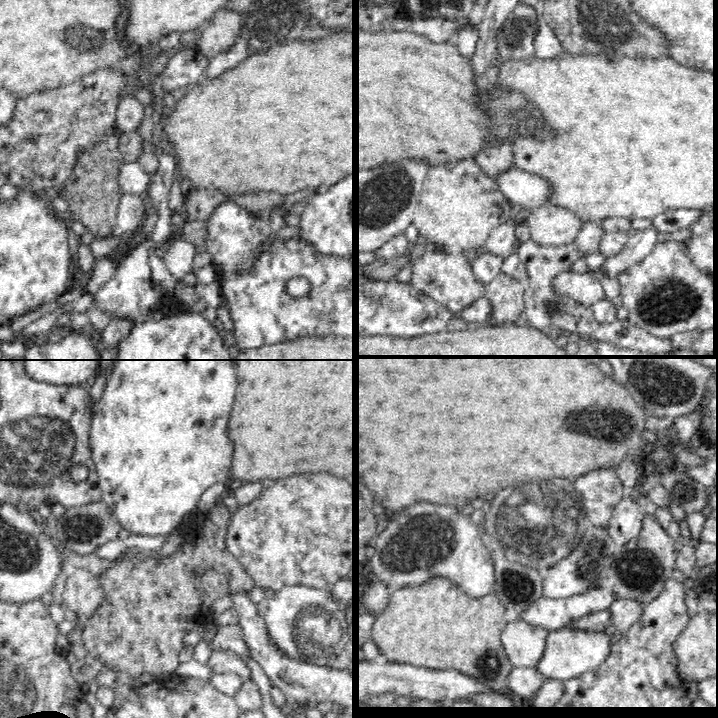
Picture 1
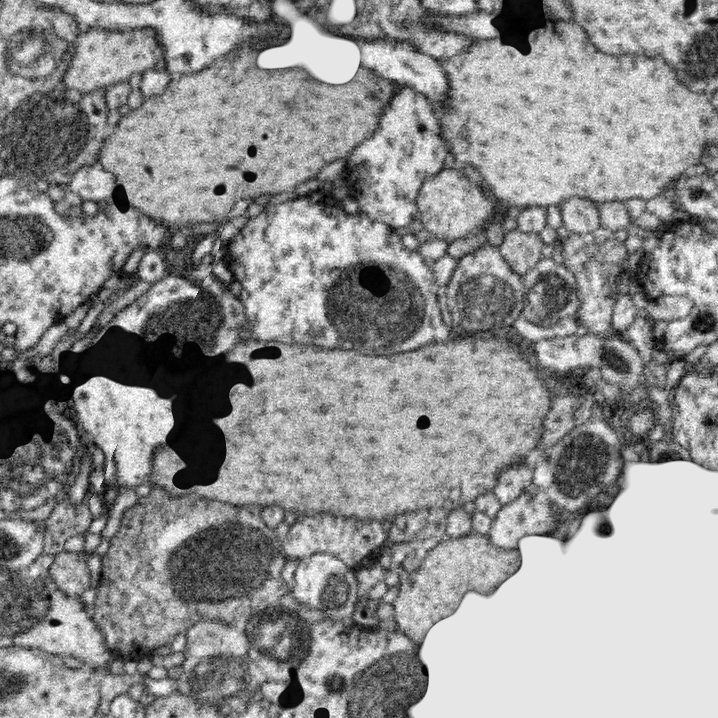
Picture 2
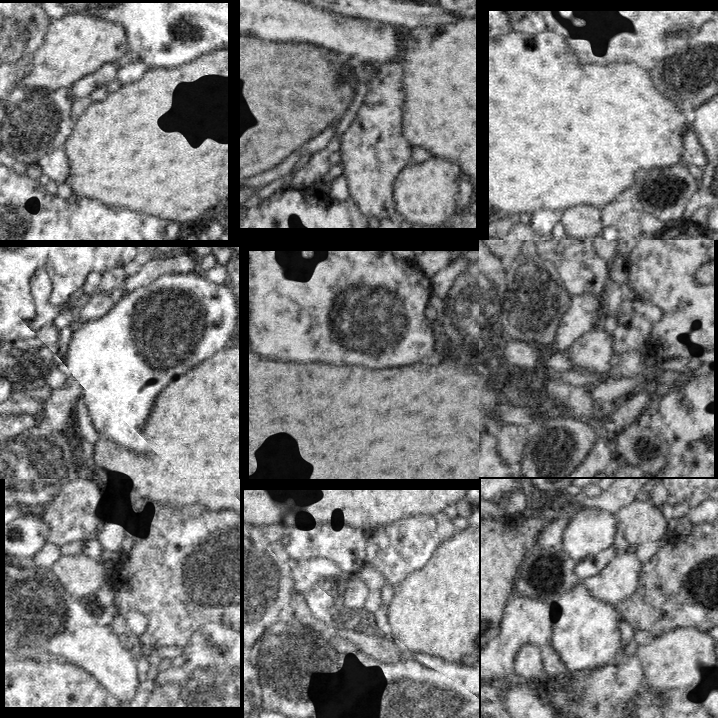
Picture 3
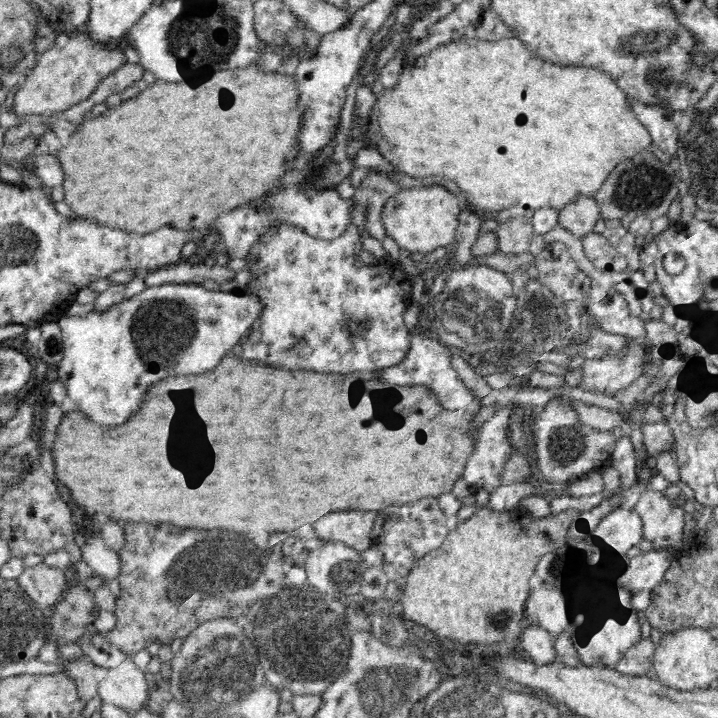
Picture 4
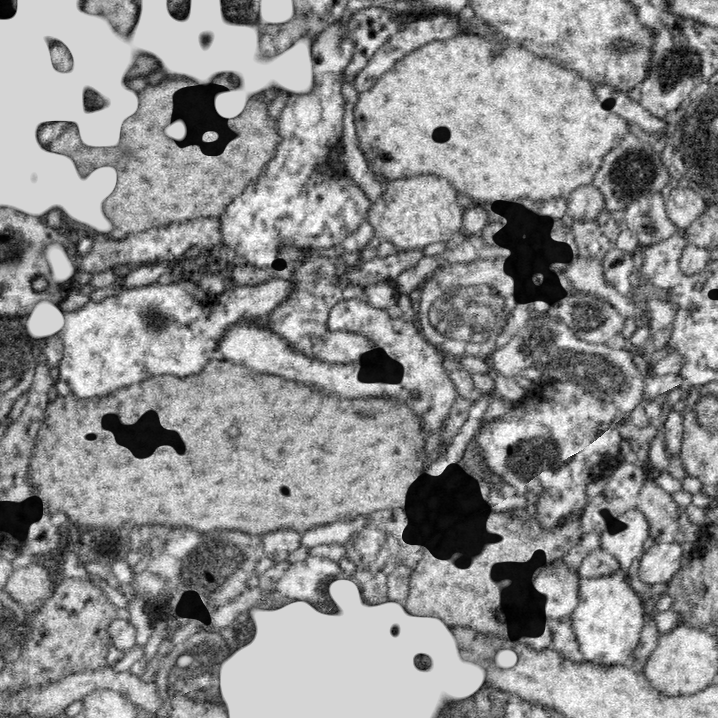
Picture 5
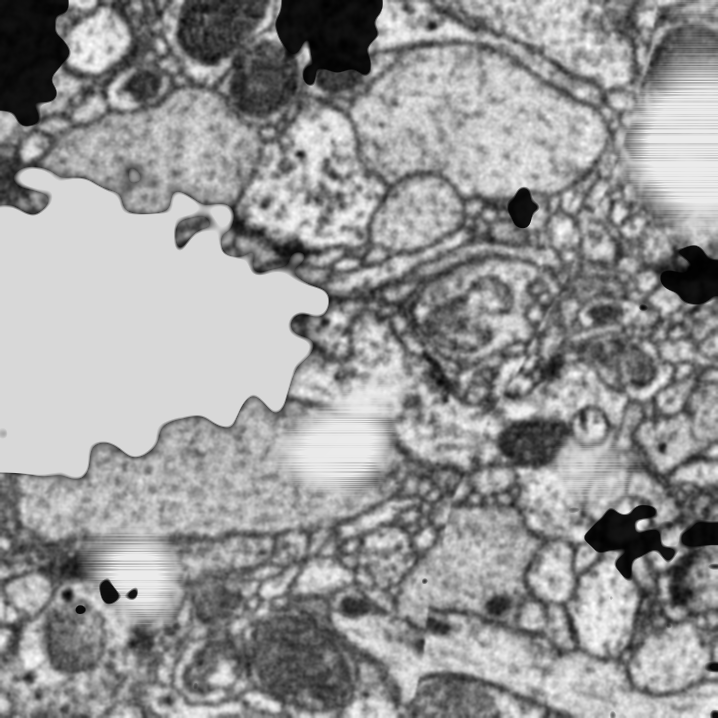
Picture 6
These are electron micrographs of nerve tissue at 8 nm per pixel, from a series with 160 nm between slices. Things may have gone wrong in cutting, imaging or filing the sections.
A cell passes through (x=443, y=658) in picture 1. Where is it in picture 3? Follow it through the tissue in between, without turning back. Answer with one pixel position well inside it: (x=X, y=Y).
(x=456, y=608)

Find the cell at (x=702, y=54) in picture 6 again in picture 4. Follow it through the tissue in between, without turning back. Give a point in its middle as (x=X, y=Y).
(x=689, y=0)

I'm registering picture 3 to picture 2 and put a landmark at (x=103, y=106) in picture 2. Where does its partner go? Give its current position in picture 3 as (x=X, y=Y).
(x=86, y=92)

